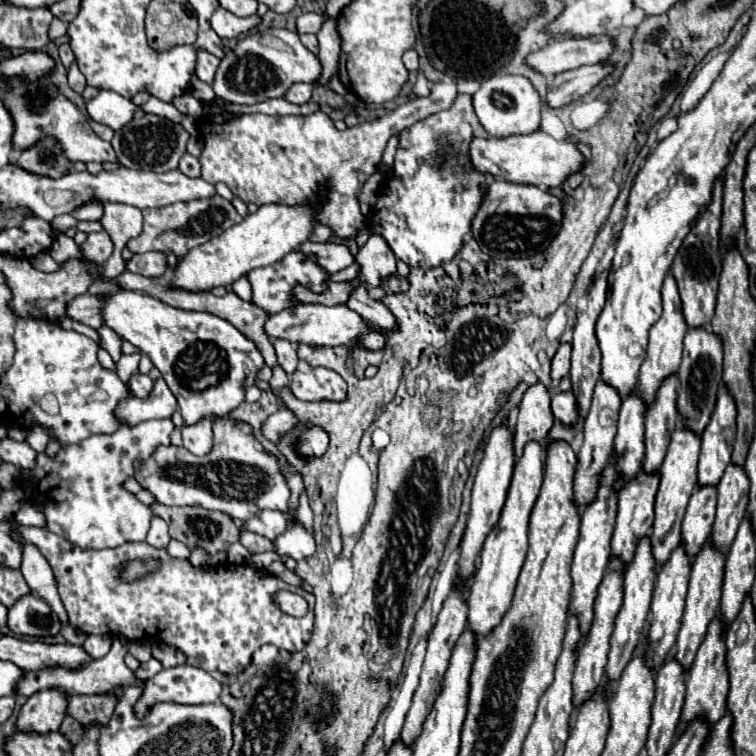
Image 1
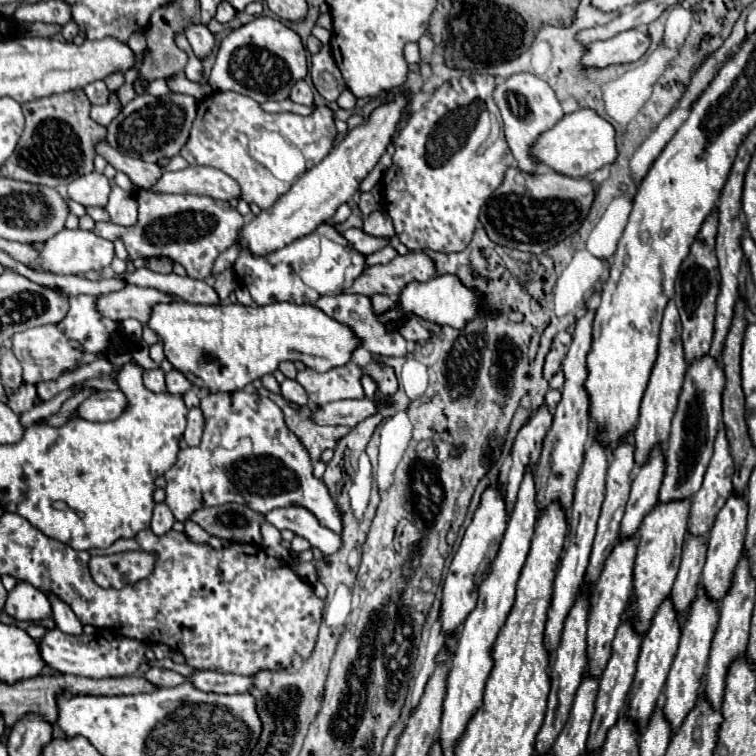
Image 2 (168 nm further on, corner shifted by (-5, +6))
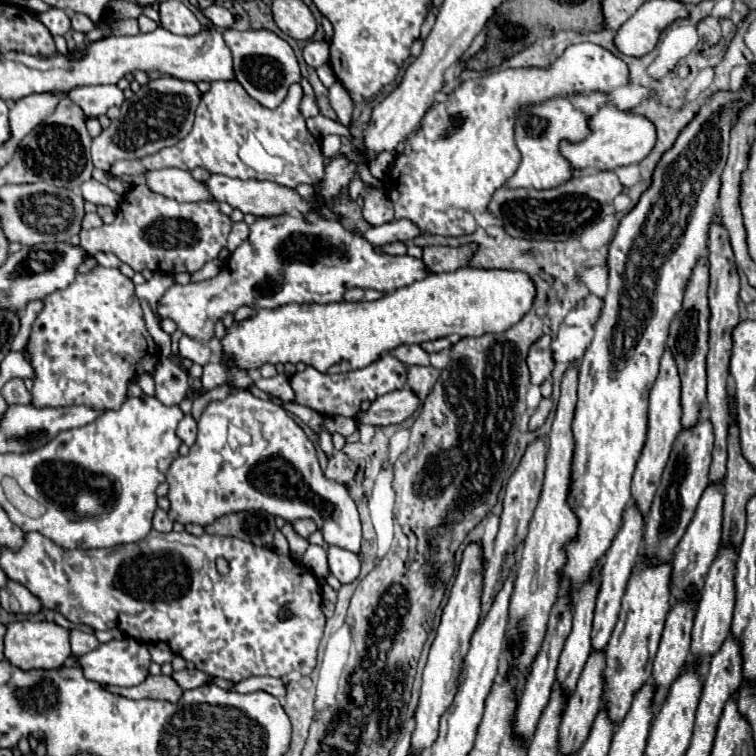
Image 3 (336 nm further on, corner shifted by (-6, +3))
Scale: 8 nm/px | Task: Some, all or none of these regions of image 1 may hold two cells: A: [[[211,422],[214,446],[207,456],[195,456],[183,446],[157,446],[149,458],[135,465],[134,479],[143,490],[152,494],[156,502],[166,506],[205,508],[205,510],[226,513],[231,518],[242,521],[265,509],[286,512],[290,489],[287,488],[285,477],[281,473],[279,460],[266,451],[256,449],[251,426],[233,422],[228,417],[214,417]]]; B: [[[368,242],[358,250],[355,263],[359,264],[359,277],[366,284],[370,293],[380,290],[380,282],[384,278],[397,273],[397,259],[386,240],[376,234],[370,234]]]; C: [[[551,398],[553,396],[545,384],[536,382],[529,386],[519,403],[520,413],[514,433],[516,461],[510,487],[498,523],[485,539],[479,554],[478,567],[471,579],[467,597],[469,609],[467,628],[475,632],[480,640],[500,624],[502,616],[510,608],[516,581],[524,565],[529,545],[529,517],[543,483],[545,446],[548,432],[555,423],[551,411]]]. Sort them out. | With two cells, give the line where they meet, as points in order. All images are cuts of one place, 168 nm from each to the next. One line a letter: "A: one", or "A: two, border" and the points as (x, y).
A: one
B: one
C: two, border (544, 446), (532, 439), (524, 446), (521, 454), (516, 459)

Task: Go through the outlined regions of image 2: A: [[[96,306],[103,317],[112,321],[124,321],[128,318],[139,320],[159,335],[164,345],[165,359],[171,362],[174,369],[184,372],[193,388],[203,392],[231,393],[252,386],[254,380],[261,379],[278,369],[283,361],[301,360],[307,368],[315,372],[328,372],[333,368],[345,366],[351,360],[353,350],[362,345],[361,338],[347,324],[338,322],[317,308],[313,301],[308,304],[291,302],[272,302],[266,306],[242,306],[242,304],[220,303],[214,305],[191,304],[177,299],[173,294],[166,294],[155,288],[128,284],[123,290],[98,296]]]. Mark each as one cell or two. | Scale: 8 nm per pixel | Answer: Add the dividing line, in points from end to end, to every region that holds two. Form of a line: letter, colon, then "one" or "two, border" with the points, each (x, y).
A: two, border (178, 300), (158, 302), (151, 309), (151, 315), (147, 320), (147, 324)

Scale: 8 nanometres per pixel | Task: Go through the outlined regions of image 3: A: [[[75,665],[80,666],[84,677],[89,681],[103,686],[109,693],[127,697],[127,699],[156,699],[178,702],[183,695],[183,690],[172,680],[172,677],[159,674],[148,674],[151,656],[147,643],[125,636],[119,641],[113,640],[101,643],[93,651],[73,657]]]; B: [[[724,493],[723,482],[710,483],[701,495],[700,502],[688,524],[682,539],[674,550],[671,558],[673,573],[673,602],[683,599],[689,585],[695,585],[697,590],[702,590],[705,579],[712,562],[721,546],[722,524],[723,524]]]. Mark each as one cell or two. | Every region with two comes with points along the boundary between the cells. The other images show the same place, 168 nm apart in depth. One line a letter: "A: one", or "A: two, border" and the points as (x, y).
A: two, border (148, 674), (144, 680), (131, 686), (102, 685)
B: one

